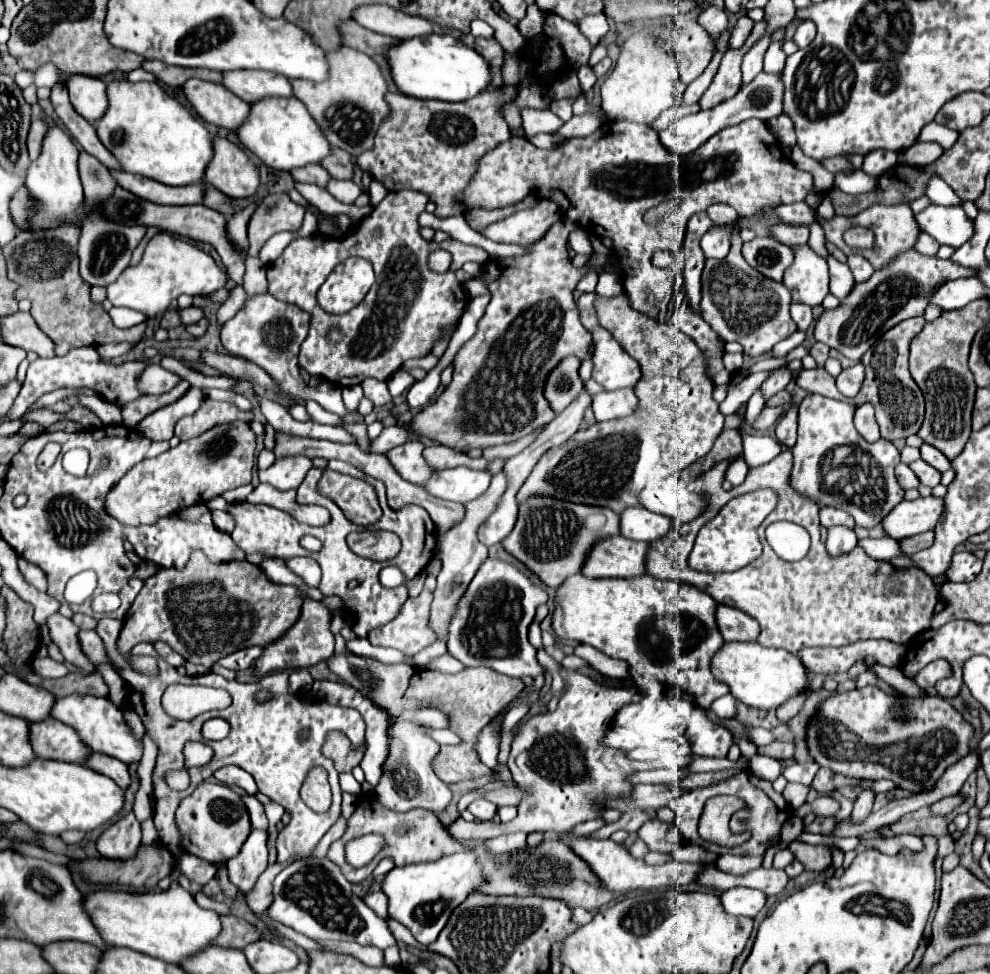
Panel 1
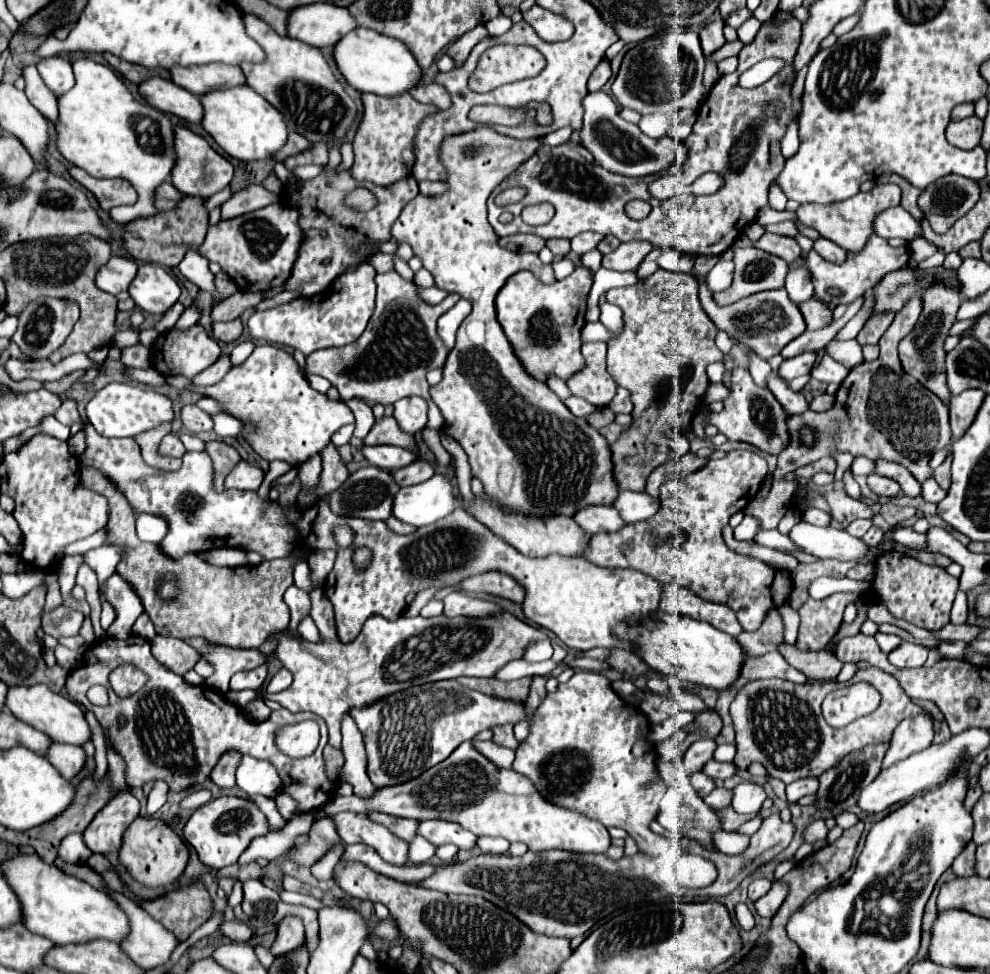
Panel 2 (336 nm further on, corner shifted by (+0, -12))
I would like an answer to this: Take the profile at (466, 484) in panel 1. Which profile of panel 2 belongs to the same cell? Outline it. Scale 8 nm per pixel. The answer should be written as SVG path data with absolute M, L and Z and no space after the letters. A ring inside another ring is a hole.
M445 473L433 475L425 483L401 487L393 501L393 515L409 525L431 525L457 507L457 491Z

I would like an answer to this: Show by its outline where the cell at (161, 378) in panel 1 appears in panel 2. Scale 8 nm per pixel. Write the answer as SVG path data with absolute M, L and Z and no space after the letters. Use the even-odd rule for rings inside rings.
M221 357L217 359L217 363L213 363L211 367L207 367L205 371L201 371L199 375L195 375L191 379L191 385L195 387L209 387L209 385L215 385L221 381L221 377L231 369L231 363L229 363L229 357Z

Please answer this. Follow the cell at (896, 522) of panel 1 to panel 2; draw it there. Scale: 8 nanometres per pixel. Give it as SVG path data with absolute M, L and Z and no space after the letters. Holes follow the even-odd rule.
M799 521L789 537L805 551L819 559L839 559L839 561L861 561L869 555L869 545L861 537L849 535L845 529L835 527L815 527Z

